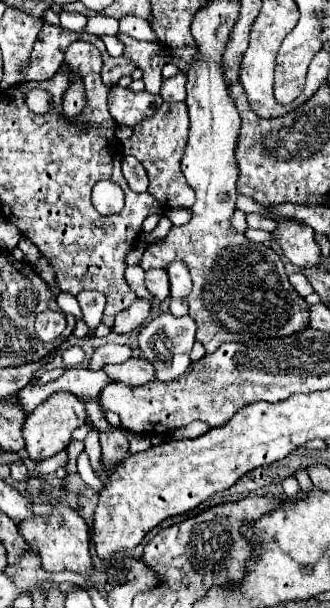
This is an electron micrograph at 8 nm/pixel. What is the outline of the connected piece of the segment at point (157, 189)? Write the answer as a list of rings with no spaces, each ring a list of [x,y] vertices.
[[[164,102],[152,118],[142,120],[134,128],[134,134],[128,140],[122,142],[124,154],[134,156],[144,166],[144,170],[148,174],[148,180],[150,180],[148,192],[164,208],[176,208],[176,206],[190,208],[192,202],[194,202],[194,192],[188,186],[188,182],[178,182],[178,178],[180,178],[178,166],[180,166],[180,160],[182,160],[186,142],[188,142],[188,112],[186,112],[184,102],[174,102],[174,104]]]

